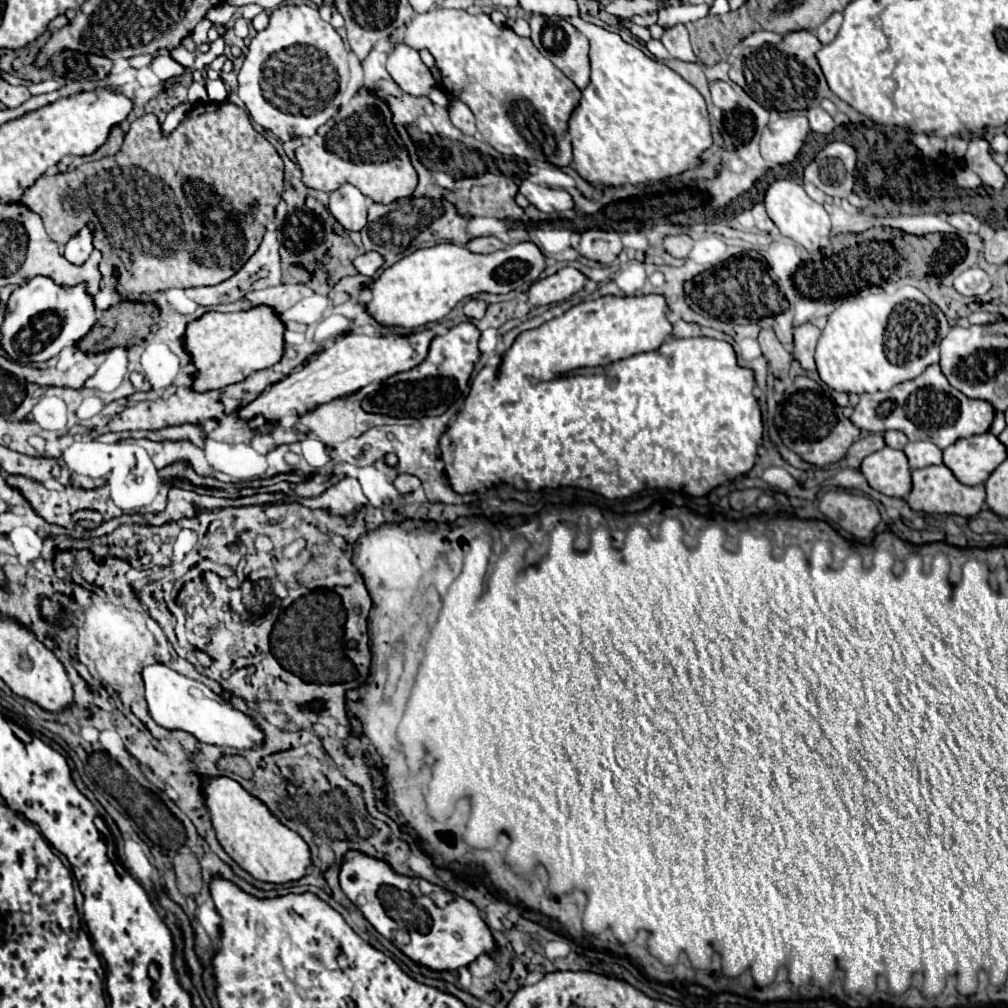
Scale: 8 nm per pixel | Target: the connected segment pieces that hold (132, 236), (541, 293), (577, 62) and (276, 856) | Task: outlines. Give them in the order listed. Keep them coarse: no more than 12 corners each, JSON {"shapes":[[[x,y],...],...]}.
{"shapes":[[[229,100],[41,176],[23,206],[141,294],[259,248],[283,162]],[[575,268],[535,280],[527,298],[533,306],[571,298],[585,284]],[[533,14],[531,40],[579,90],[589,40],[559,16]],[[201,776],[223,850],[253,878],[305,876],[309,846],[229,776]]]}

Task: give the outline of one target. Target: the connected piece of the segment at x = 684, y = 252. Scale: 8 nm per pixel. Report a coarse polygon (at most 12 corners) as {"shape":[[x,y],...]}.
{"shape":[[687,234],[667,236],[665,250],[675,258],[687,258],[693,240]]}

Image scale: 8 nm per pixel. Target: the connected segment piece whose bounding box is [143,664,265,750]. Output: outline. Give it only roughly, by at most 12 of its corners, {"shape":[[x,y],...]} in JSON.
{"shape":[[143,670],[149,714],[199,742],[255,750],[265,734],[203,682]]}

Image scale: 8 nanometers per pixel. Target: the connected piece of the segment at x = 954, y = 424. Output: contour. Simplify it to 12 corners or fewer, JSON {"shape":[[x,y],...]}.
{"shape":[[939,366],[861,394],[859,430],[899,430],[941,450],[989,430],[993,406]]}

